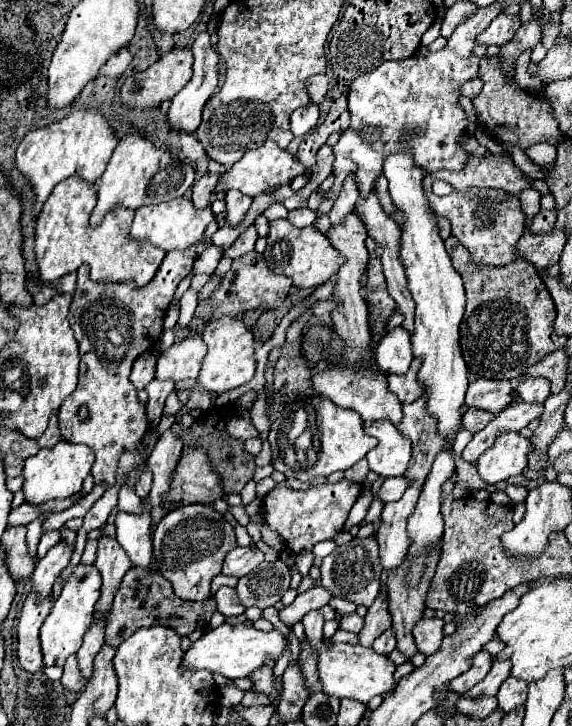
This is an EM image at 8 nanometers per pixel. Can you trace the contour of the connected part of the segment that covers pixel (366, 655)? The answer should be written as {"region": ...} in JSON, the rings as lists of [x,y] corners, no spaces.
{"region":[[[320,609],[308,611],[302,617],[302,625],[306,629],[306,637],[310,645],[318,651],[318,673],[322,681],[322,691],[326,695],[332,695],[338,699],[348,697],[348,699],[368,703],[374,695],[384,695],[396,687],[396,679],[394,679],[396,665],[386,655],[380,655],[372,647],[362,647],[362,645],[344,645],[344,643],[326,645],[322,635],[324,615]]]}

